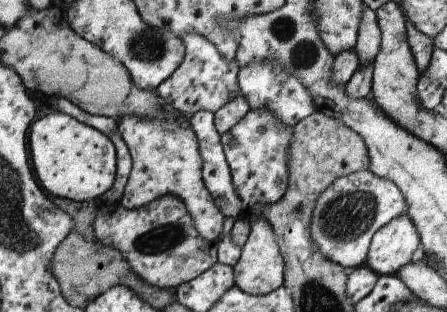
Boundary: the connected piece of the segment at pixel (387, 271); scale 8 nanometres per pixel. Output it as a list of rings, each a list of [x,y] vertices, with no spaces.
[[[400,215],[376,231],[365,266],[378,277],[397,275],[404,265],[411,263],[412,255],[420,243],[420,235],[410,217]]]

